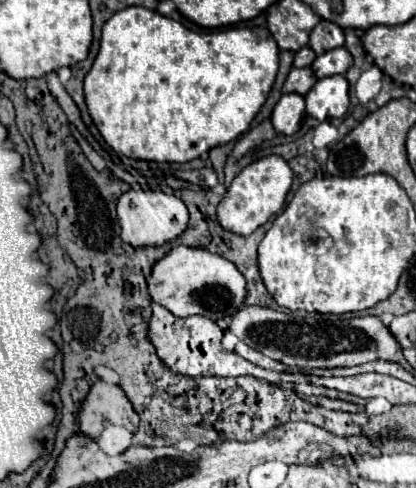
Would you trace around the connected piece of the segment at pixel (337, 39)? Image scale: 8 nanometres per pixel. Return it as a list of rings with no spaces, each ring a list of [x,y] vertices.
[[[320,21],[310,33],[310,47],[316,51],[316,55],[322,55],[324,51],[342,45],[344,45],[344,31],[332,21]]]

